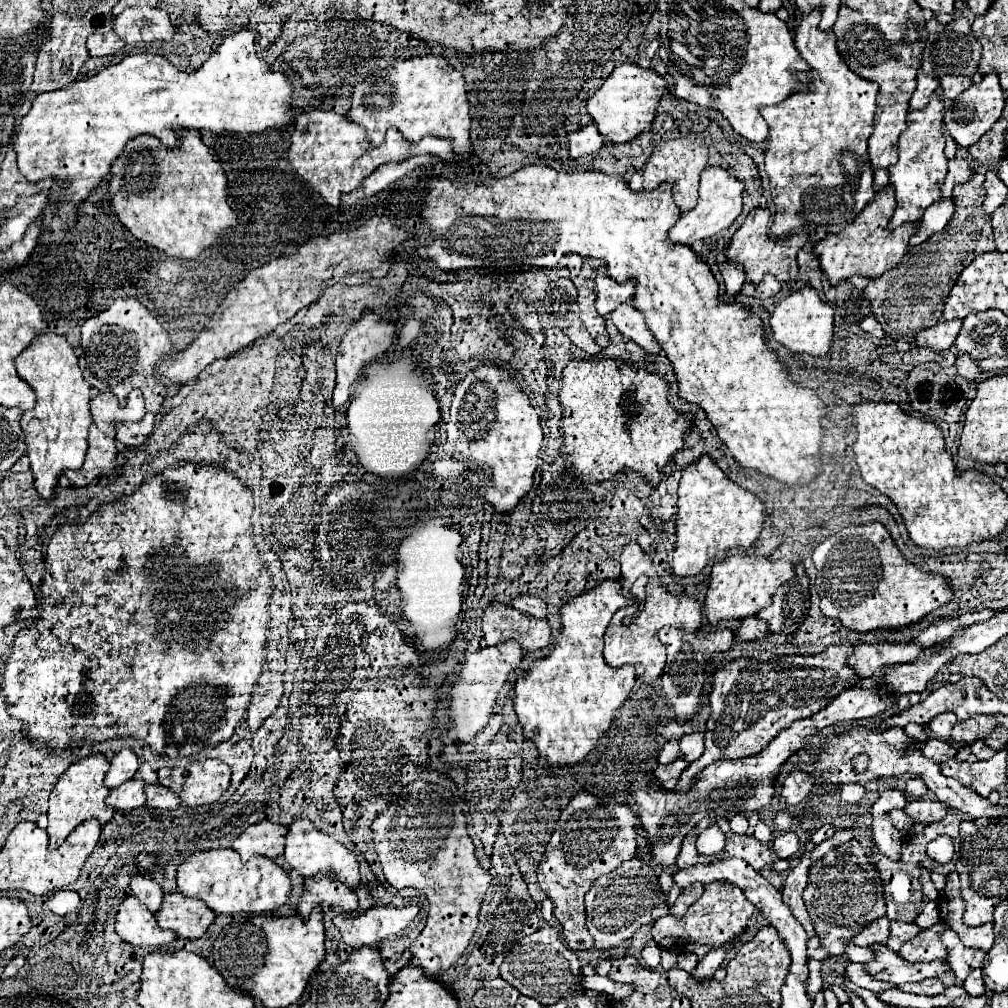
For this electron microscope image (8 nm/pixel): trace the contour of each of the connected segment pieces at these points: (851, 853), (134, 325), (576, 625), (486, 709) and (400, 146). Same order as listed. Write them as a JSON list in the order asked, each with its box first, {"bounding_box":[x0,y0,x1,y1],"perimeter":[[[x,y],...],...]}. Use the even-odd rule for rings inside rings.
[{"bounding_box":[804,839,886,957],"perimeter":[[[850,839],[814,863],[810,867],[810,881],[804,889],[804,903],[822,947],[826,947],[832,957],[844,957],[854,933],[886,913],[884,885],[868,849],[856,839]]]},{"bounding_box":[80,299,172,451],"perimeter":[[[114,299],[108,303],[108,309],[96,313],[94,317],[82,323],[84,353],[80,355],[80,369],[84,373],[84,379],[92,387],[96,387],[100,393],[114,393],[120,401],[124,401],[128,393],[136,387],[142,391],[146,399],[144,419],[138,423],[126,423],[124,427],[118,427],[116,435],[116,439],[124,447],[138,451],[138,447],[142,447],[142,441],[150,437],[150,429],[154,429],[154,417],[160,417],[162,413],[162,391],[170,391],[166,385],[154,381],[154,367],[162,357],[170,355],[172,339],[166,333],[166,329],[162,329],[162,325],[158,325],[158,321],[150,317],[150,309],[142,309],[138,301]]]},{"bounding_box":[514,581,662,765],"perimeter":[[[602,581],[568,601],[560,609],[562,631],[556,639],[556,649],[548,657],[538,659],[530,673],[516,681],[514,709],[524,737],[534,739],[538,753],[550,765],[580,763],[610,731],[616,711],[626,703],[632,689],[662,689],[662,679],[646,685],[636,679],[632,665],[610,669],[602,657],[604,631],[612,615],[626,605],[630,601],[622,595],[618,581]]]},{"bounding_box":[442,641,524,743],"perimeter":[[[506,641],[502,645],[496,645],[496,647],[484,647],[484,649],[472,653],[468,657],[464,673],[460,673],[460,679],[450,689],[452,725],[450,725],[448,733],[442,735],[444,743],[458,743],[458,741],[470,743],[470,741],[474,741],[474,737],[488,723],[492,709],[494,709],[494,703],[496,703],[496,697],[498,697],[500,689],[504,687],[504,683],[508,681],[508,675],[520,667],[522,657],[524,657],[524,651],[518,645],[518,641]]]},{"bounding_box":[288,111,454,207],"perimeter":[[[304,111],[294,121],[292,143],[288,149],[288,161],[294,171],[320,193],[332,207],[340,205],[340,197],[362,185],[362,181],[382,163],[402,161],[412,155],[436,155],[444,161],[454,159],[454,151],[448,139],[424,137],[418,145],[410,145],[396,129],[386,131],[386,139],[380,147],[370,147],[366,131],[354,125],[350,119],[330,111]]]}]

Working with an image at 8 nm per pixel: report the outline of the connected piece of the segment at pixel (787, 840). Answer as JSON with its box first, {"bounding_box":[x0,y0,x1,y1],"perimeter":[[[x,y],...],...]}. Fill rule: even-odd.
{"bounding_box":[772,831,802,859],"perimeter":[[[788,831],[788,833],[780,833],[776,835],[774,843],[772,843],[772,849],[774,853],[780,857],[780,859],[790,859],[792,855],[796,855],[800,849],[802,849],[802,841],[798,839],[796,833]]]}

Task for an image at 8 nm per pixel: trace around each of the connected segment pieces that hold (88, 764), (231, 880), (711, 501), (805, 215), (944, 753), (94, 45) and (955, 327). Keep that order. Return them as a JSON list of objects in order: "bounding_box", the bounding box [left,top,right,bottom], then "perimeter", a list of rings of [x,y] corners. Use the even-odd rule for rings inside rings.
[{"bounding_box":[48,755,114,851],"perimeter":[[[90,755],[84,757],[76,763],[72,763],[58,779],[56,787],[50,793],[50,809],[48,809],[48,849],[56,851],[64,839],[68,837],[68,833],[72,833],[80,823],[88,821],[88,819],[98,819],[102,825],[106,825],[112,817],[114,817],[114,809],[108,807],[104,801],[110,793],[110,789],[104,787],[104,775],[108,771],[108,761],[104,755]]]},{"bounding_box":[176,847,292,913],"perimeter":[[[224,847],[204,851],[186,859],[178,867],[176,883],[182,895],[202,899],[216,913],[272,911],[284,905],[292,893],[292,883],[288,873],[282,867],[278,867],[272,859],[254,855],[250,857],[248,863],[242,863],[240,855],[234,849],[224,849]]]},{"bounding_box":[674,455,762,577],"perimeter":[[[702,455],[698,461],[682,469],[678,487],[674,573],[680,577],[692,577],[698,575],[710,559],[752,549],[762,531],[762,523],[762,501],[754,493],[730,481],[708,455]]]},{"bounding_box":[760,11,878,237],"perimeter":[[[812,11],[806,15],[796,29],[794,43],[800,55],[810,65],[810,73],[798,73],[800,81],[810,83],[806,93],[794,93],[786,101],[774,107],[762,107],[760,113],[770,125],[768,151],[766,151],[766,173],[770,179],[772,201],[776,205],[776,215],[772,223],[772,233],[776,237],[788,235],[792,231],[804,229],[812,233],[824,229],[826,233],[840,233],[850,225],[856,215],[874,199],[874,175],[868,161],[868,137],[872,135],[872,121],[878,97],[878,85],[868,79],[858,77],[840,59],[836,49],[836,37],[832,31],[820,31],[820,13]]]},{"bounding_box":[922,737,956,763],"perimeter":[[[930,737],[922,749],[922,755],[932,759],[934,763],[944,763],[948,761],[950,757],[956,755],[956,749],[950,745],[950,741],[942,741],[942,739],[936,739],[936,737]]]},{"bounding_box":[88,33,124,57],"perimeter":[[[104,33],[104,35],[90,35],[88,37],[88,53],[94,57],[104,57],[120,51],[124,47],[124,41],[116,33]]]},{"bounding_box":[916,319,962,353],"perimeter":[[[954,319],[954,321],[940,321],[938,325],[920,331],[916,335],[916,345],[930,347],[936,353],[946,351],[946,349],[950,349],[954,345],[954,339],[960,333],[960,325],[962,325],[962,321],[958,321],[958,319]]]}]

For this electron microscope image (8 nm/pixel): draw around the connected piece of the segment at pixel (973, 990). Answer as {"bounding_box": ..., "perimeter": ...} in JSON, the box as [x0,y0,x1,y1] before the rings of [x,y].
{"bounding_box":[964,969,986,995],"perimeter":[[[974,969],[974,973],[968,975],[968,979],[964,981],[964,989],[970,995],[984,995],[986,993],[986,987],[984,987],[984,981],[982,981],[982,971],[980,969]]]}

